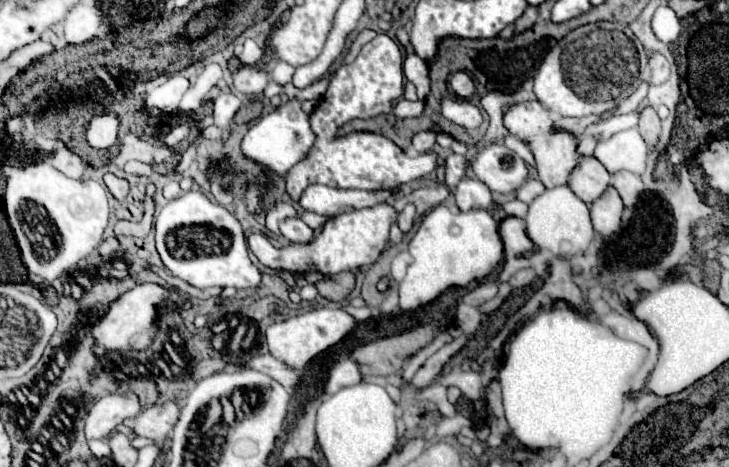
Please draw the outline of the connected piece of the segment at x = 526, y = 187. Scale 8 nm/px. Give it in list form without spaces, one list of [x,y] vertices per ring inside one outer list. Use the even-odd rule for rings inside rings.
[[[529,179],[529,181],[525,181],[517,191],[515,191],[515,197],[519,199],[519,201],[523,201],[523,203],[531,203],[537,195],[541,195],[545,191],[545,187],[543,187],[543,183],[539,181],[539,179]]]

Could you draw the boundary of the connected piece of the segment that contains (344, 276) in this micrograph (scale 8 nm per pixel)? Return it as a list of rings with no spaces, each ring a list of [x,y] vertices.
[[[341,273],[341,275],[331,275],[325,281],[317,283],[317,289],[319,289],[321,297],[335,301],[335,303],[341,303],[349,297],[353,285],[355,285],[353,273]]]

